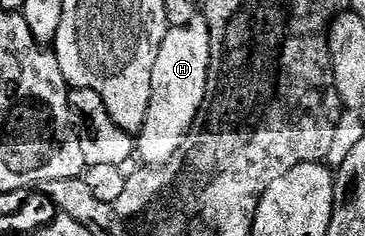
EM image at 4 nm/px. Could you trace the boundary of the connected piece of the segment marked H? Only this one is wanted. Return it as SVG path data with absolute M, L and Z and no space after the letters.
M197 16L186 27L169 27L164 36L164 44L160 44L160 52L156 56L156 68L152 68L152 100L148 104L148 116L144 128L136 135L136 154L151 166L163 166L172 156L176 156L176 148L184 141L194 127L198 114L207 105L206 85L210 68L210 36L209 24L202 16Z

